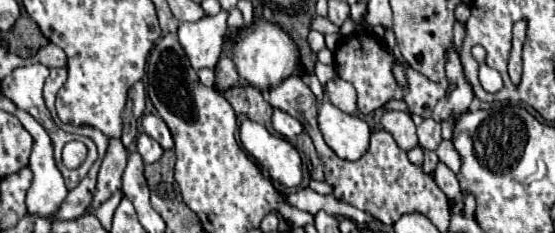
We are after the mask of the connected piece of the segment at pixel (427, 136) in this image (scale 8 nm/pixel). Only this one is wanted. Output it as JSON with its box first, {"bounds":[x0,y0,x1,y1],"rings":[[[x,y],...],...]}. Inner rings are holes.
{"bounds":[418,119,442,151],"rings":[[[424,119],[420,125],[418,125],[418,145],[422,149],[430,149],[434,151],[442,141],[442,135],[440,135],[440,125],[434,121],[434,119]]]}

